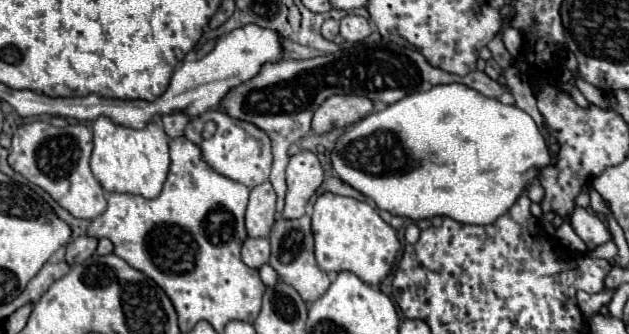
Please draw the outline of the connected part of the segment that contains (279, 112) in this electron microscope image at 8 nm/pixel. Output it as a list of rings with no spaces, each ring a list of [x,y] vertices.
[[[379,42],[379,44],[355,44],[351,48],[339,50],[329,56],[319,56],[313,60],[281,60],[275,64],[265,64],[261,72],[241,86],[233,88],[227,98],[221,102],[221,110],[227,112],[233,118],[251,122],[265,130],[273,142],[273,168],[269,182],[273,184],[277,192],[277,210],[283,210],[285,202],[285,168],[289,162],[289,146],[303,138],[311,130],[311,118],[313,112],[321,102],[325,102],[333,94],[355,94],[371,98],[371,102],[383,102],[391,104],[397,102],[413,92],[431,90],[431,86],[437,84],[451,84],[461,82],[485,96],[501,96],[509,92],[507,86],[501,86],[497,80],[491,80],[485,72],[471,72],[465,76],[447,74],[445,70],[439,70],[431,66],[423,54],[411,46],[401,46],[393,42]]]

